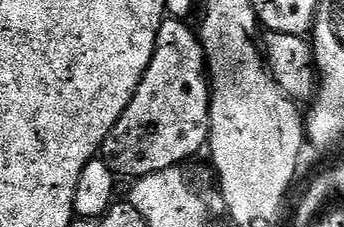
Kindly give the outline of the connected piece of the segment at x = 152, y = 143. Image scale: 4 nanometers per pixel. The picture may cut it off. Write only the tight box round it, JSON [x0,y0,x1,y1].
[101,18,211,178]

